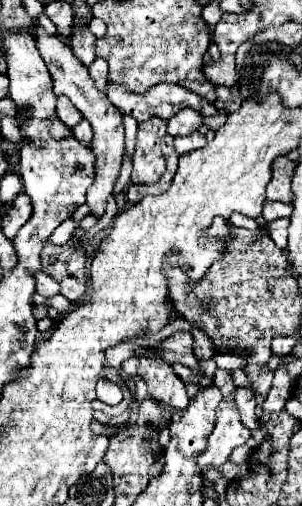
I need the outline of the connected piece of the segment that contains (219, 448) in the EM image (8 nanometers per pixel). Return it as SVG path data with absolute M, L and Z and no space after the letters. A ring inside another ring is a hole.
M215 371L213 383L219 385L219 391L223 393L223 401L219 403L217 423L213 433L209 435L207 451L201 453L197 459L201 469L207 469L211 465L223 465L229 459L231 451L239 445L245 445L247 439L251 437L251 431L241 423L239 411L235 409L237 385L233 383L231 371Z

